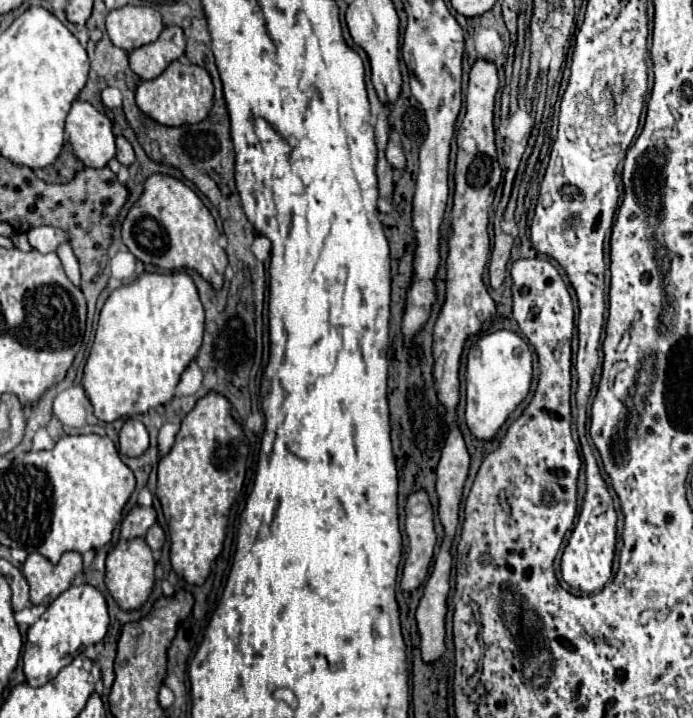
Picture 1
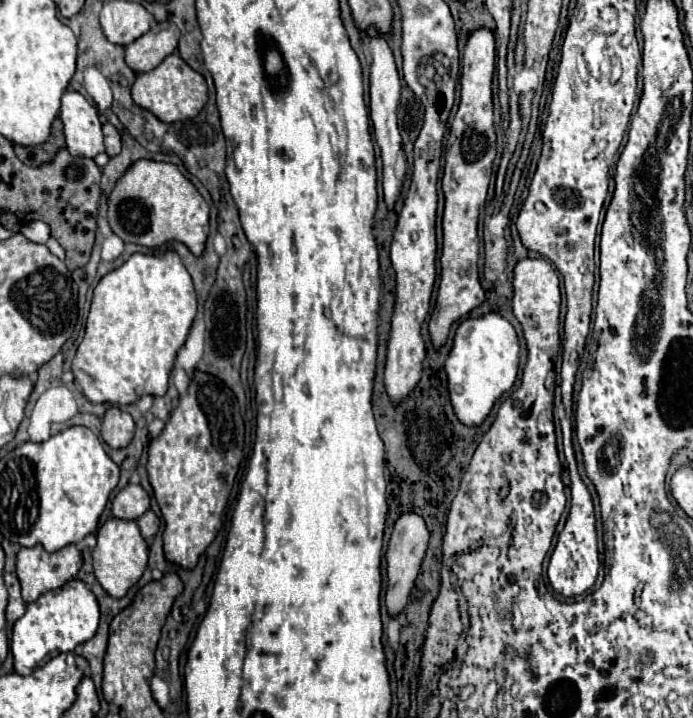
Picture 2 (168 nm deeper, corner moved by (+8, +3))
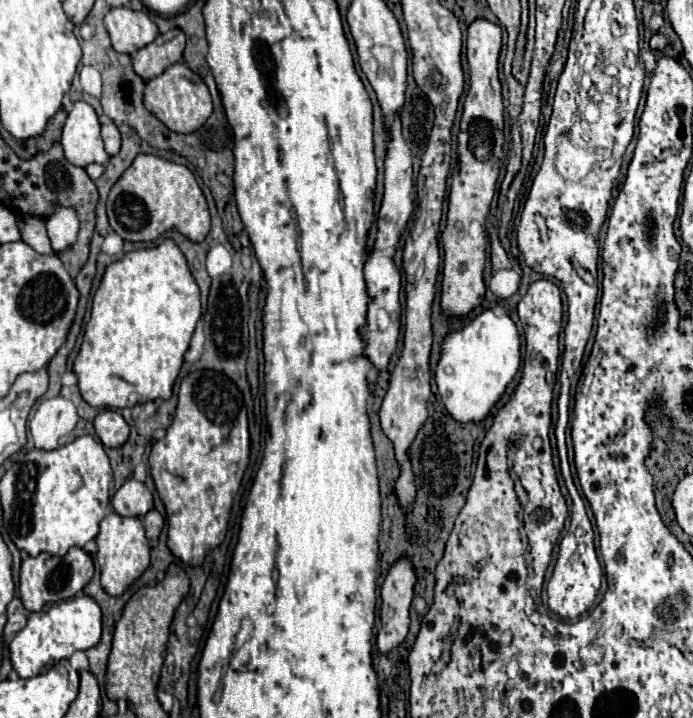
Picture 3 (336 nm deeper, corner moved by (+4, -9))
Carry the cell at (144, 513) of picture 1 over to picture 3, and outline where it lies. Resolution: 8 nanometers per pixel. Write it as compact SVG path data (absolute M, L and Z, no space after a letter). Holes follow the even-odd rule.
M129 478L111 498L111 510L119 516L143 518L153 508L153 496L143 482Z

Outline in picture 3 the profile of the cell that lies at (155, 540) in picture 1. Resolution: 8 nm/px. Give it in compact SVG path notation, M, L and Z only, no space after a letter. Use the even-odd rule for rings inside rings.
M149 510L147 516L143 518L143 526L145 526L145 534L149 540L157 540L161 530L163 530L163 516L157 510Z

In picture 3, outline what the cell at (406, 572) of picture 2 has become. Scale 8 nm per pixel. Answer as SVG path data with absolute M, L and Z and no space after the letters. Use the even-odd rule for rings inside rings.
M407 556L399 558L387 572L381 586L381 630L377 632L377 646L381 654L389 654L407 636L415 582L415 566Z

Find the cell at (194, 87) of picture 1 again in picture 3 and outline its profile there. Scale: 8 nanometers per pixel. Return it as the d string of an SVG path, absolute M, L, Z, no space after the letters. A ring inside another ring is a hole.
M185 62L169 66L161 76L153 78L145 86L145 108L153 112L169 130L177 134L189 134L195 132L213 112L211 106L211 94L205 86L205 82L187 68Z

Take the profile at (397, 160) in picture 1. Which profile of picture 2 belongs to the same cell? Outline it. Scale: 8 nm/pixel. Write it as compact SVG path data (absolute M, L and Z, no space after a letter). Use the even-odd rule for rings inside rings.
M373 28L367 30L367 38L365 38L365 46L369 48L373 60L371 60L371 102L369 102L369 112L371 112L371 120L373 120L373 130L375 130L375 140L381 148L381 158L383 158L383 194L385 194L385 204L387 210L393 210L395 202L399 200L401 194L401 186L405 178L397 178L395 174L395 162L397 158L403 154L403 140L399 134L399 126L397 126L397 104L399 104L399 94L401 94L401 82L399 82L399 74L395 68L395 60L393 54L389 50L389 44L385 38L381 38Z

